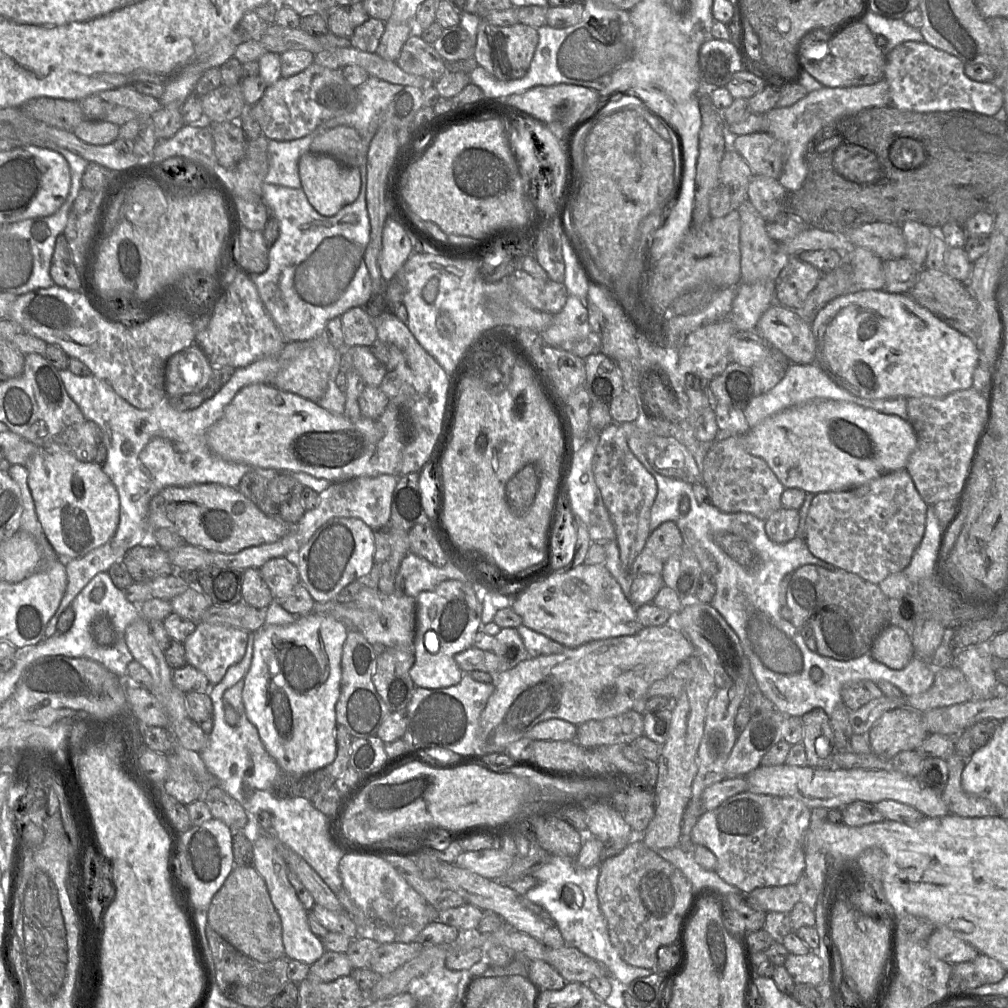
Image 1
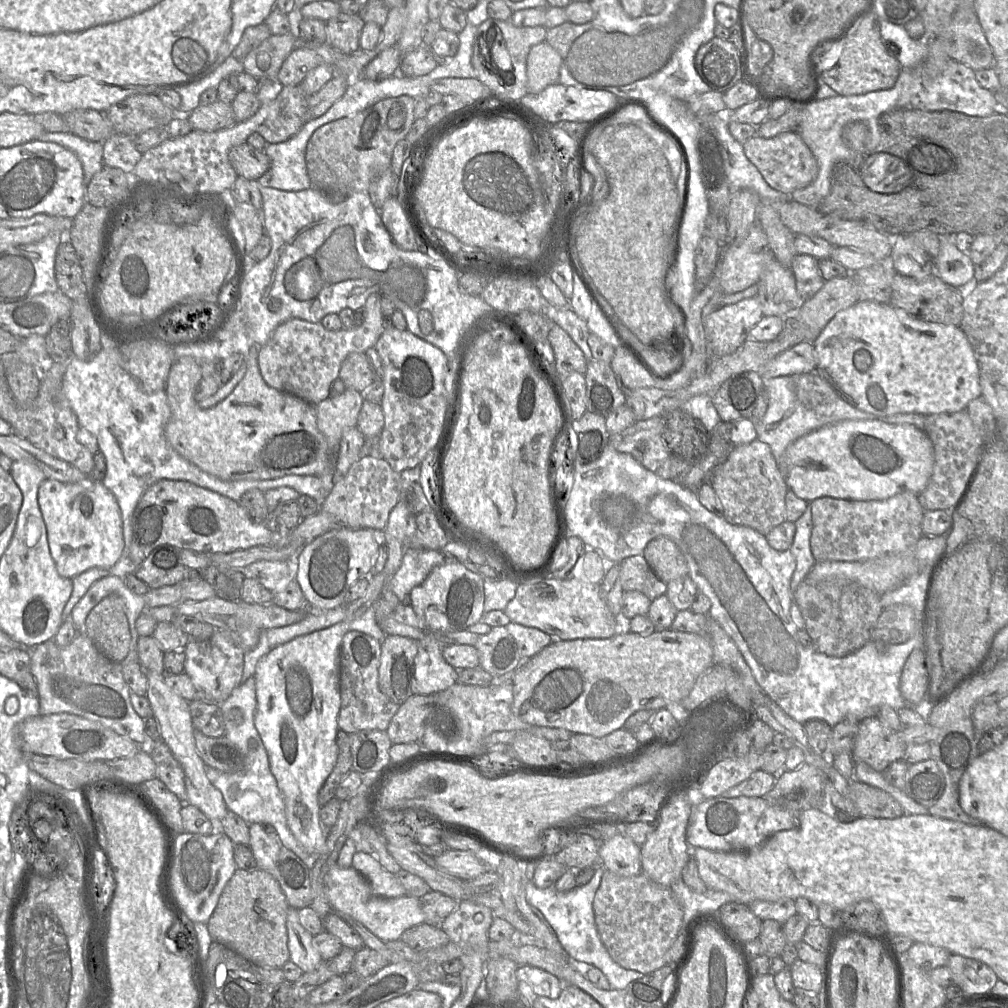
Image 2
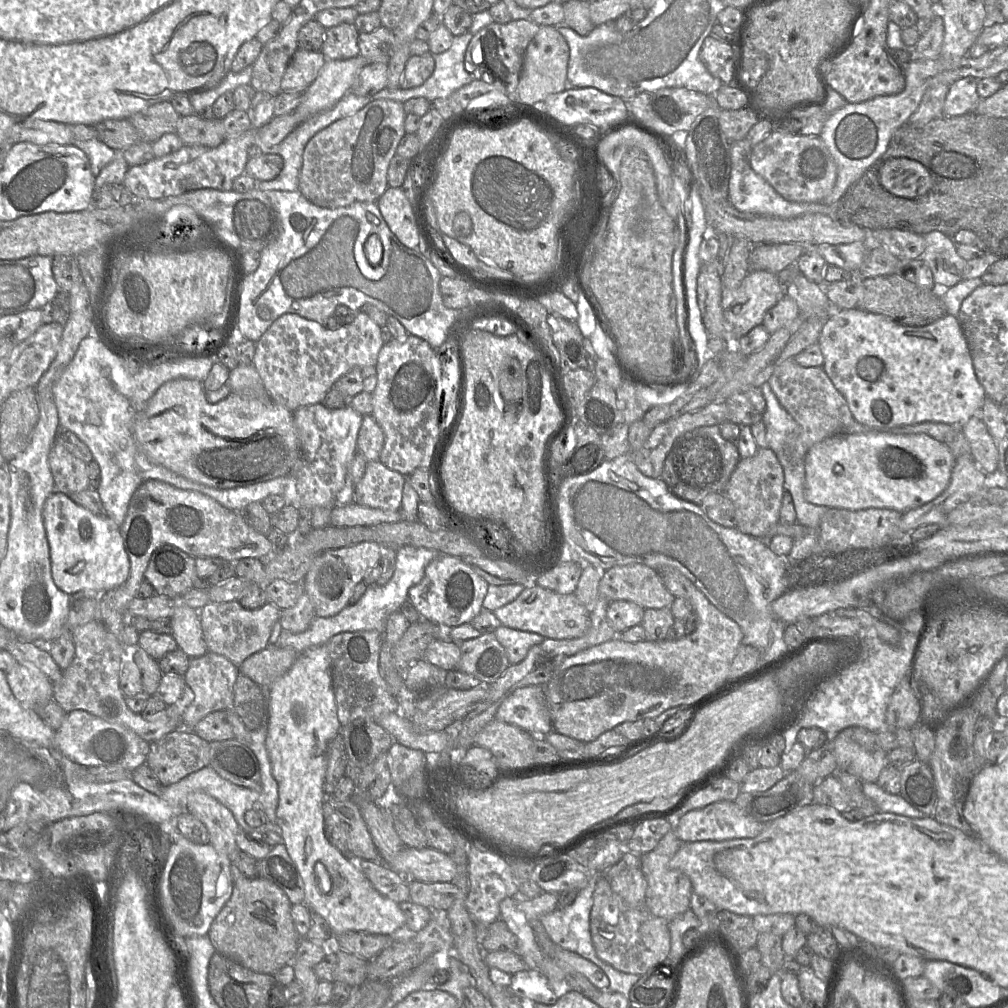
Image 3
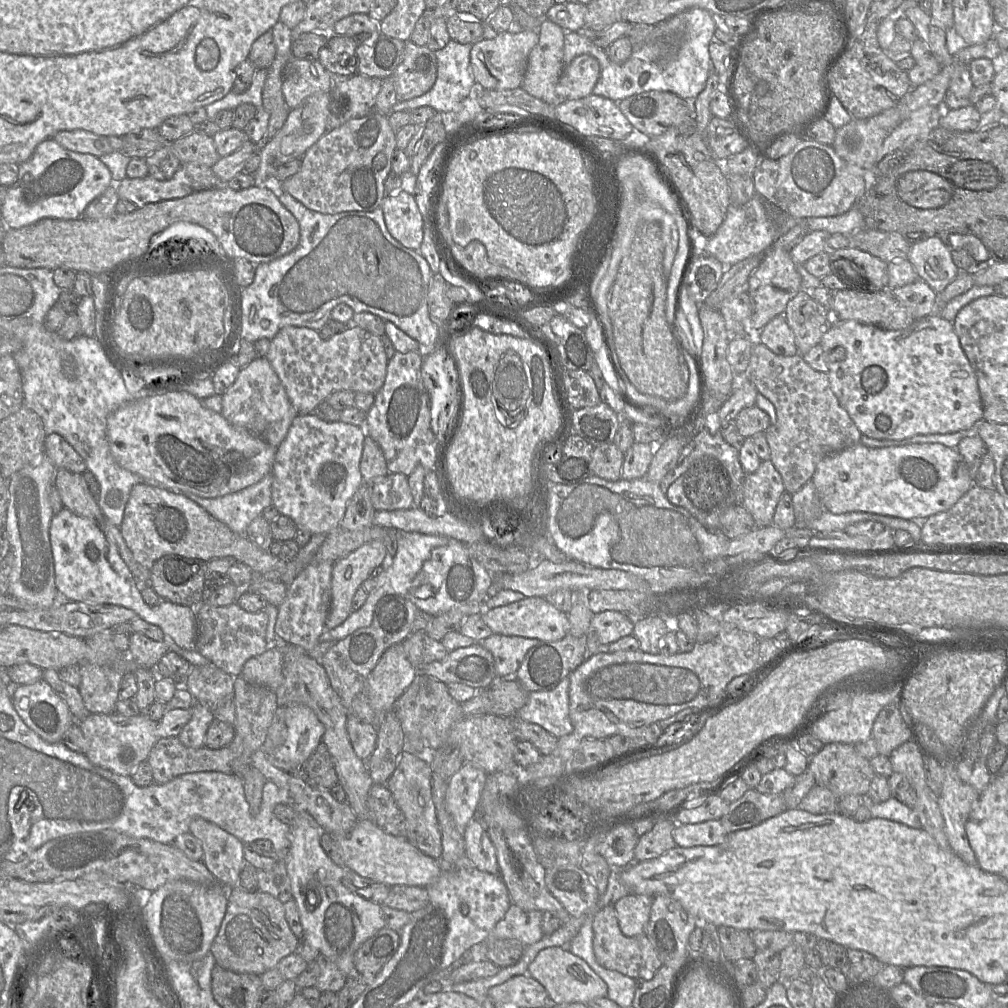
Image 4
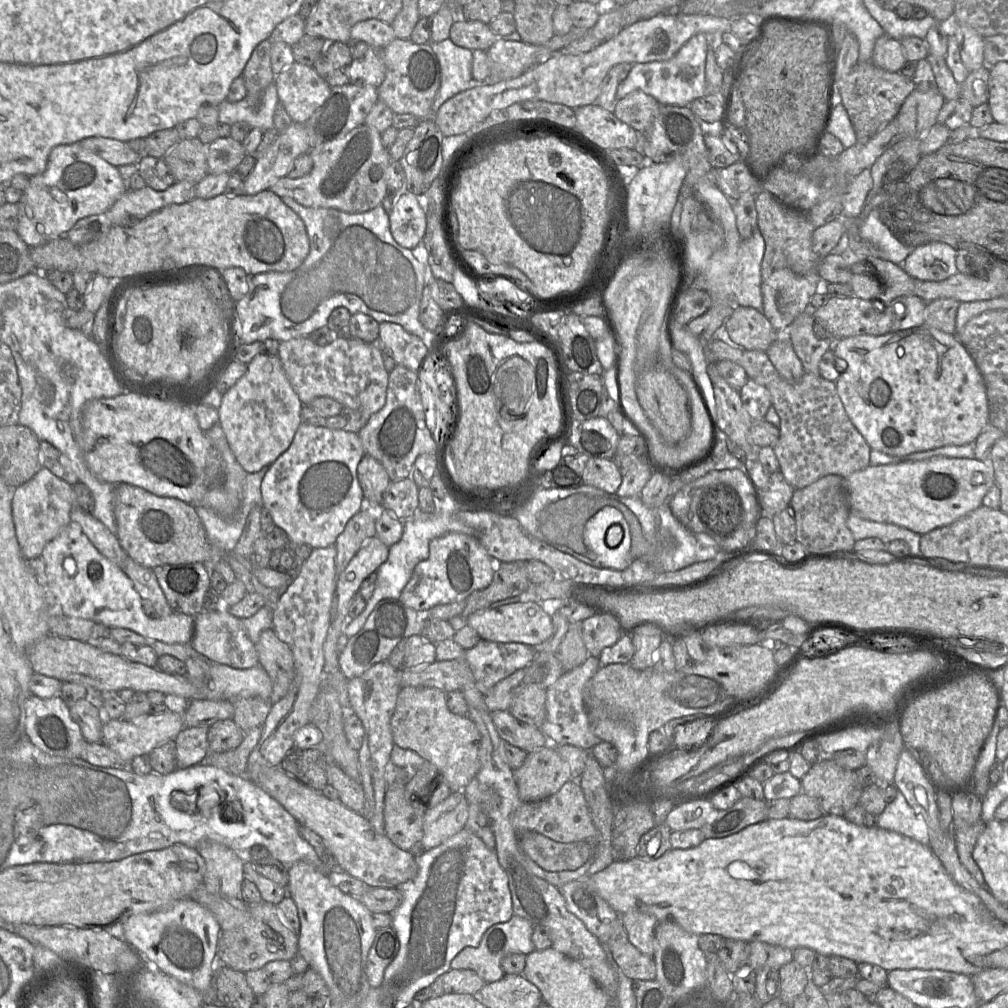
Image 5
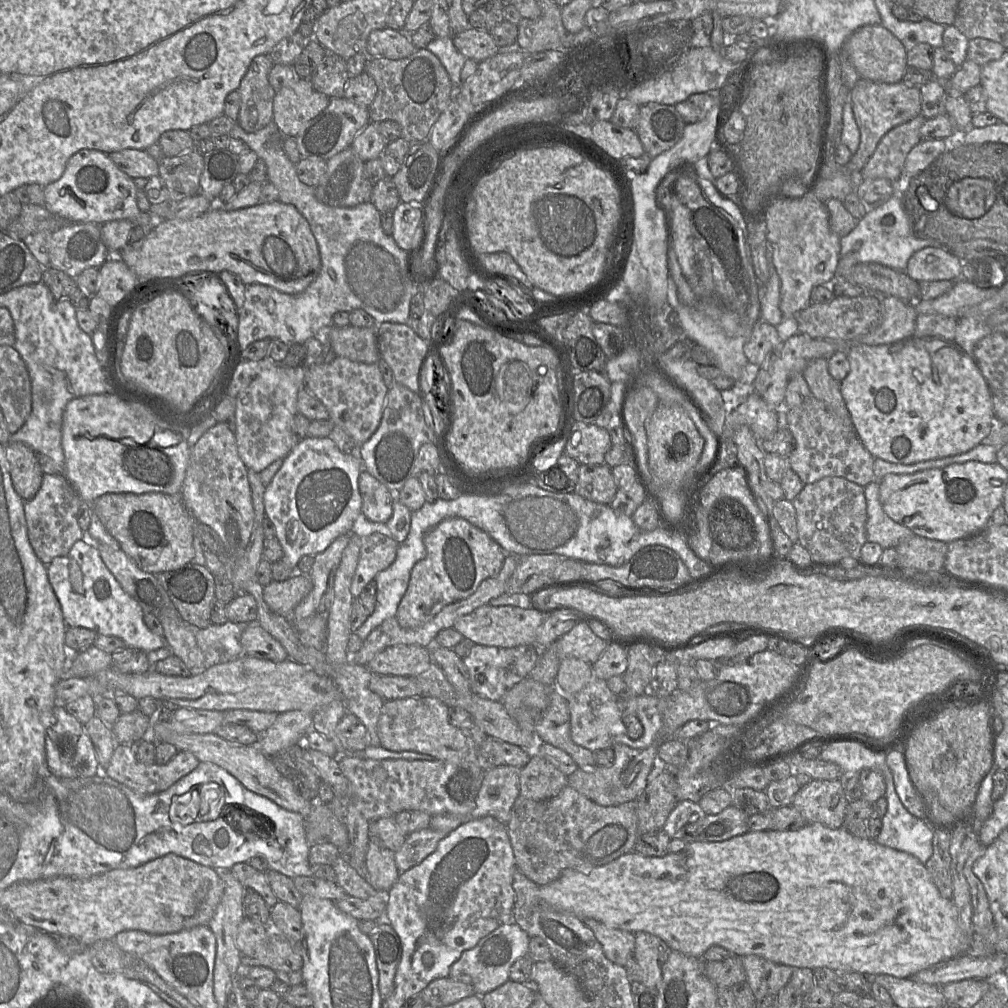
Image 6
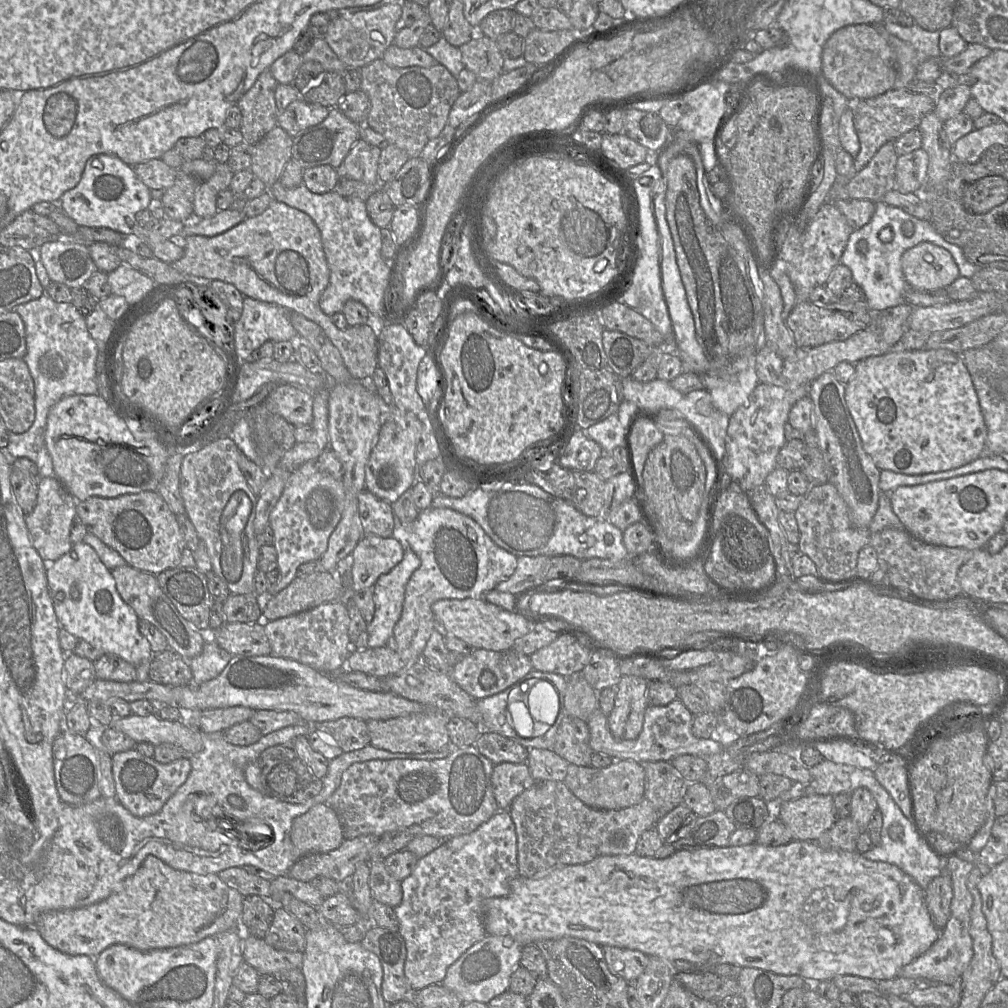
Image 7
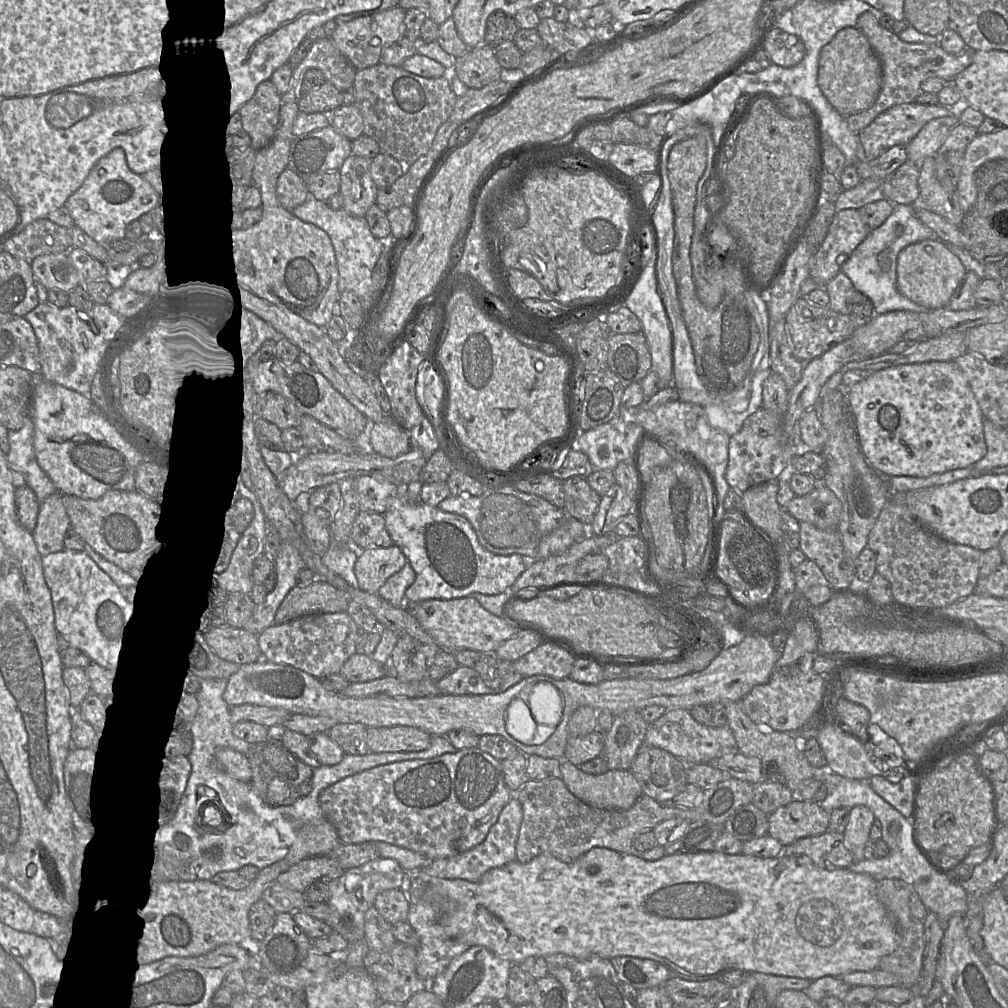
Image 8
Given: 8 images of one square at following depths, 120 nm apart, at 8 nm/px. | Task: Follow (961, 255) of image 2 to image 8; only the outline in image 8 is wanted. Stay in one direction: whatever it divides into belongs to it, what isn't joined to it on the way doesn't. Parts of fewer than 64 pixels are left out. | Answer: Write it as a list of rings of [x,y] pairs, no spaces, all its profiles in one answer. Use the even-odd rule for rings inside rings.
[[[923,240],[900,251],[897,258],[898,291],[924,307],[934,310],[946,307],[951,296],[966,275],[966,269],[941,240]]]

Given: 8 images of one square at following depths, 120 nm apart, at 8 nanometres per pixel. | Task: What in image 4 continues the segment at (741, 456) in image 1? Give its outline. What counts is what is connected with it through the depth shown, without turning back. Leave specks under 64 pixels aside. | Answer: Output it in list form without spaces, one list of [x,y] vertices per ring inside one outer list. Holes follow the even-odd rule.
[[[771,460],[761,461],[755,472],[745,476],[742,505],[752,515],[757,527],[766,527],[772,524],[776,506],[784,493],[785,487],[782,477]]]

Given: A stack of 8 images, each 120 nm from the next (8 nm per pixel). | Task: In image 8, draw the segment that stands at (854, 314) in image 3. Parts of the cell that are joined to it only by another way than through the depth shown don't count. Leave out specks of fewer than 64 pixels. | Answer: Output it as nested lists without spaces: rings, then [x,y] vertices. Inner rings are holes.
[[[933,361],[885,368],[871,373],[862,381],[857,382],[850,389],[847,389],[847,393],[848,401],[855,418],[861,449],[870,465],[886,477],[929,477],[935,474],[942,474],[972,466],[980,461],[987,453],[983,427],[983,419],[985,417],[973,394],[966,375],[955,361]]]

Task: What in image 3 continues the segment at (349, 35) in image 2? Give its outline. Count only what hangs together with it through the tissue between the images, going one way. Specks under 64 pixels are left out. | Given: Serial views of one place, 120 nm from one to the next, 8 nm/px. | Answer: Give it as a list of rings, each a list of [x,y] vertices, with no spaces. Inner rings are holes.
[[[343,23],[326,30],[321,52],[327,60],[346,60],[360,55],[355,24]]]

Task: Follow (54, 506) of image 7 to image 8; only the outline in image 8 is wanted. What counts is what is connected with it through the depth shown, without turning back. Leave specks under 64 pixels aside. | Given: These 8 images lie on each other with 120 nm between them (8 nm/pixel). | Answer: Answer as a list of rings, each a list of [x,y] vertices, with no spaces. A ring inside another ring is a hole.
[[[56,492],[40,503],[37,523],[32,535],[42,557],[64,549],[64,537],[70,528],[70,519],[62,501],[62,494]]]

